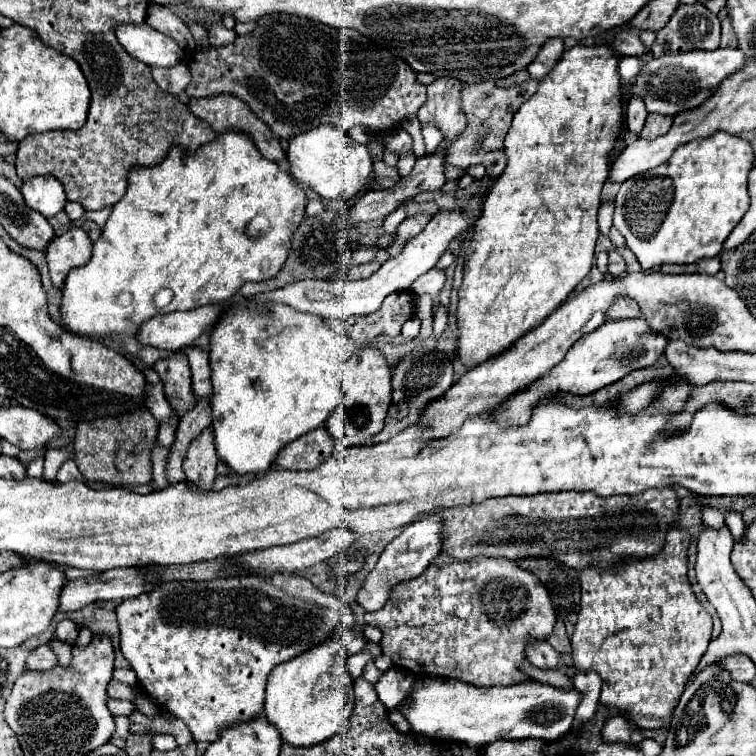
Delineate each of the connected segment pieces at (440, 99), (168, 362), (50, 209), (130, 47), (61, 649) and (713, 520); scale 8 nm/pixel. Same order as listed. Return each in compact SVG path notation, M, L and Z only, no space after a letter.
M444 77L428 85L428 99L418 109L418 119L422 123L436 121L446 139L456 137L464 129L466 119L460 113L460 103L444 103Z
M178 351L166 359L158 359L154 363L154 369L164 383L164 395L168 403L182 417L186 411L190 411L196 405L196 399L192 395L192 379L186 353Z
M34 177L22 185L22 197L26 205L44 217L54 217L66 205L66 195L58 179Z
M120 23L116 29L118 43L138 61L150 67L170 67L184 57L174 39L152 29L148 23Z
M54 641L54 643L50 643L50 645L52 645L54 653L58 655L58 661L60 661L60 665L66 665L66 663L70 663L70 661L72 661L72 647L70 647L68 643Z
M704 507L702 509L702 518L706 526L714 529L720 529L726 526L725 518L723 513L713 507Z

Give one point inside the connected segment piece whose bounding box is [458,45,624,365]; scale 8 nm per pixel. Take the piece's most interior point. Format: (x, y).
(534, 241)

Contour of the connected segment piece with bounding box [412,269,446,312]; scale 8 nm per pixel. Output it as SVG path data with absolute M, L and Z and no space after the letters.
M430 269L428 273L420 275L414 283L412 283L412 291L414 293L430 293L433 301L433 312L436 311L436 307L440 304L440 291L444 287L444 281L446 281L446 275L444 273L438 273L438 269Z

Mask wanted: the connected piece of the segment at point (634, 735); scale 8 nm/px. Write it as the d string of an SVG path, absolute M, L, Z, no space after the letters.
M610 717L602 729L602 737L604 737L604 741L610 741L610 743L622 741L622 743L638 745L640 741L644 741L640 727L632 725L624 717Z

